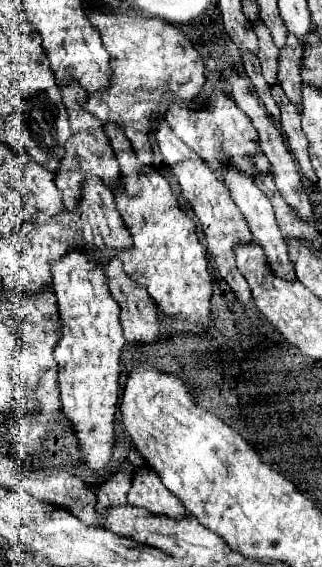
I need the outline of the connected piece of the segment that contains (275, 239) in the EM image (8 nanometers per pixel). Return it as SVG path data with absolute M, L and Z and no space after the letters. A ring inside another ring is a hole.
M223 174L223 182L227 184L229 192L231 192L231 198L233 202L239 206L243 218L247 220L249 224L249 232L253 234L253 240L265 250L265 256L267 256L267 266L271 268L271 272L279 278L285 278L285 280L295 280L295 270L293 270L293 264L289 260L289 252L287 252L287 244L281 236L281 230L277 226L277 220L275 220L275 214L273 214L273 208L271 208L271 202L265 198L265 194L257 188L255 180L253 178L243 178L243 174Z

